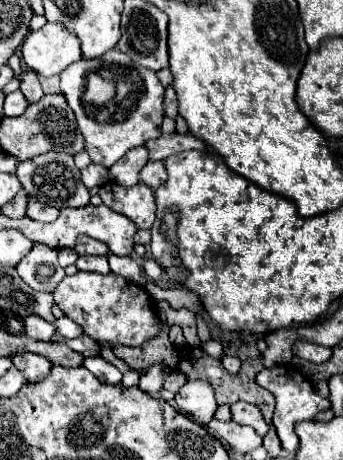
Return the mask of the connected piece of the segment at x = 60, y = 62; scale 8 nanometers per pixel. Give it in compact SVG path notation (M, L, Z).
M46 22L22 42L22 60L36 74L50 78L80 60L80 42L64 26Z

